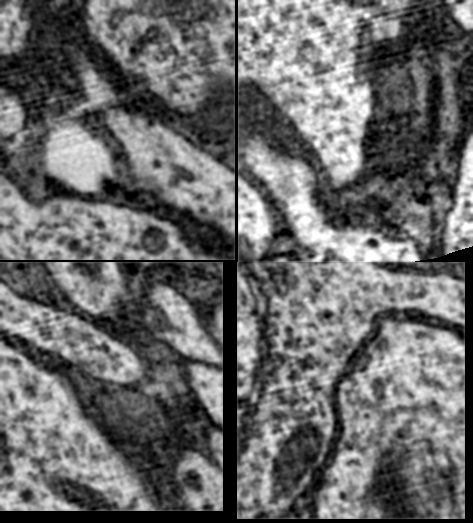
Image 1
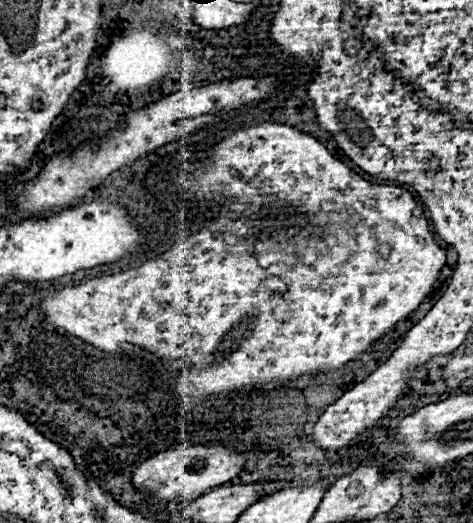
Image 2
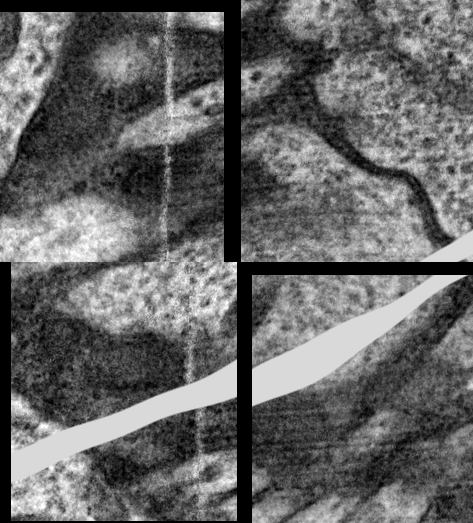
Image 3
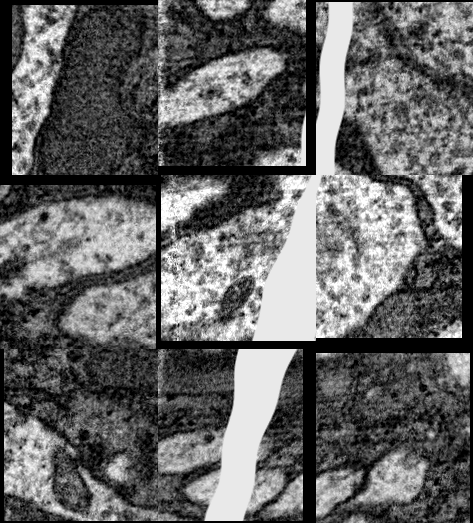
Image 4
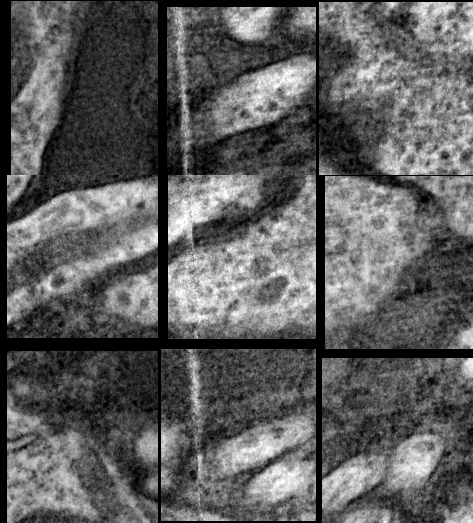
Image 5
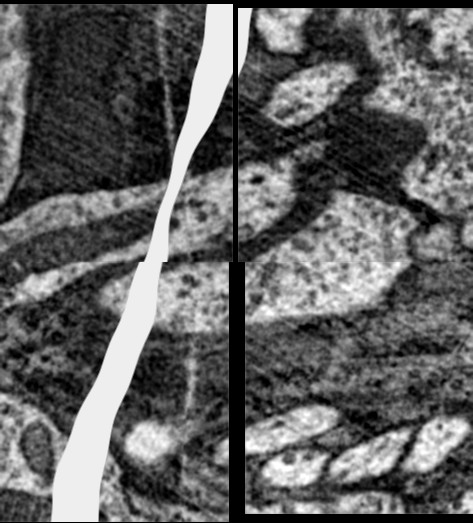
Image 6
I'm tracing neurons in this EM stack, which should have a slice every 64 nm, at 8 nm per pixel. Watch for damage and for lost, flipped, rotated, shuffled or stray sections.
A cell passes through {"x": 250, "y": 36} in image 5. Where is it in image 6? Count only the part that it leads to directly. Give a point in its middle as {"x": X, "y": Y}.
{"x": 282, "y": 21}

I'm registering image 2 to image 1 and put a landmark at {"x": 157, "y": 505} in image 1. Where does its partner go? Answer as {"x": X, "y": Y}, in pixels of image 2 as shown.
{"x": 185, "y": 424}

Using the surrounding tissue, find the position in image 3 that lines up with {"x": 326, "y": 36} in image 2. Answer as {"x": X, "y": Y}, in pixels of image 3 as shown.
{"x": 325, "y": 26}

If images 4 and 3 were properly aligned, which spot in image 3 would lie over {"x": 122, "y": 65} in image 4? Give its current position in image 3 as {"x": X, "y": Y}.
{"x": 111, "y": 65}

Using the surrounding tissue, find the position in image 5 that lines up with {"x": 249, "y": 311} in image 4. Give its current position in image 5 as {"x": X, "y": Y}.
{"x": 283, "y": 312}

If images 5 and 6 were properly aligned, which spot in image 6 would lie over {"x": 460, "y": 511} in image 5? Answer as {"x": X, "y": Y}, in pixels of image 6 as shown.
{"x": 464, "y": 508}

